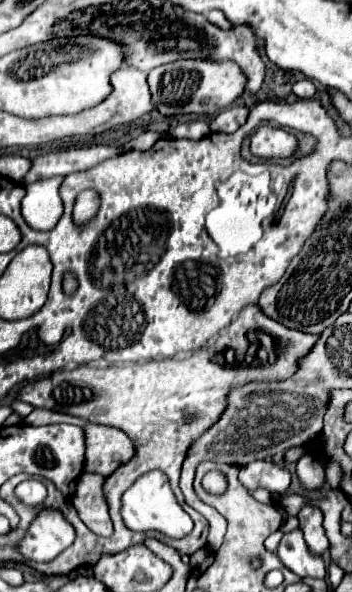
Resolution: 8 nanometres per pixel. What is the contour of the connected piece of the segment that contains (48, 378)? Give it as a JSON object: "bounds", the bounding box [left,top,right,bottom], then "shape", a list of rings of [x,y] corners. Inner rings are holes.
{"bounds":[19,303,317,575],"shape":[[[253,303],[247,305],[231,321],[229,331],[221,333],[213,345],[207,345],[203,351],[197,351],[187,359],[177,361],[174,359],[176,355],[155,357],[151,361],[135,363],[111,363],[105,359],[97,359],[83,365],[71,363],[63,369],[55,369],[53,373],[45,373],[41,377],[31,379],[29,385],[19,389],[19,401],[25,401],[37,409],[51,409],[73,417],[81,417],[89,423],[117,427],[131,437],[131,443],[135,447],[133,459],[119,465],[109,477],[105,477],[103,483],[103,495],[107,499],[109,515],[115,527],[115,533],[111,537],[97,537],[93,531],[89,531],[85,523],[79,521],[71,499],[65,499],[63,493],[49,479],[45,479],[49,491],[45,505],[63,511],[63,515],[75,527],[77,537],[75,543],[51,563],[31,563],[31,567],[43,575],[65,575],[77,569],[79,565],[95,563],[101,557],[101,553],[117,553],[125,551],[127,547],[142,544],[145,537],[156,538],[171,545],[181,555],[185,555],[185,551],[197,551],[205,547],[209,531],[208,522],[185,503],[183,493],[179,489],[179,473],[187,449],[193,445],[199,433],[209,429],[209,425],[213,425],[213,421],[219,419],[219,413],[225,409],[225,397],[231,387],[243,385],[247,381],[271,381],[279,377],[291,377],[291,373],[295,373],[297,359],[303,353],[307,353],[307,349],[311,349],[315,341],[317,335],[293,331],[267,317],[259,309],[259,305]],[[164,358],[165,361],[162,361]],[[149,469],[161,469],[163,473],[167,473],[179,505],[193,517],[195,527],[191,535],[179,541],[171,541],[156,531],[131,533],[129,529],[125,529],[119,515],[121,495],[141,473]]]}

